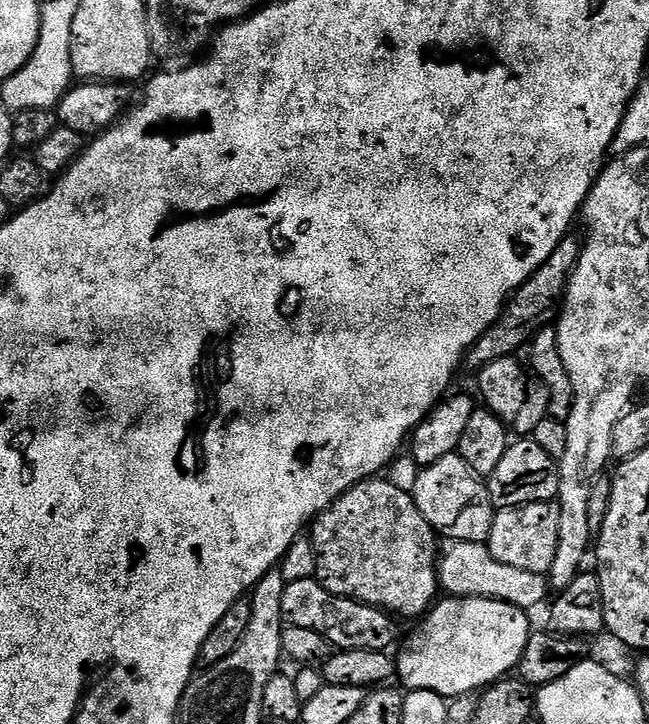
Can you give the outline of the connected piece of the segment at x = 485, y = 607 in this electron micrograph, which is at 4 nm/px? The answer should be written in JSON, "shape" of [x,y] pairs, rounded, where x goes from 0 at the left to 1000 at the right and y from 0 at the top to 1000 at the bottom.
{"shape":[[[689,825],[673,830],[610,903],[610,936],[627,954],[656,953],[686,964],[735,957],[784,932],[800,919],[820,874],[815,847],[786,833],[740,825]]]}

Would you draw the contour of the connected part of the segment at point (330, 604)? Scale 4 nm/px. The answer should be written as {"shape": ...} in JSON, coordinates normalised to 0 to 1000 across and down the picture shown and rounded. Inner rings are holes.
{"shape":[[[485,798],[438,808],[435,848],[439,863],[465,865],[465,870],[484,870],[496,876],[496,881],[508,885],[518,898],[569,895],[598,901],[610,884],[612,858],[590,840],[573,840],[567,834],[553,834],[550,829],[535,829],[532,823],[508,820]]]}

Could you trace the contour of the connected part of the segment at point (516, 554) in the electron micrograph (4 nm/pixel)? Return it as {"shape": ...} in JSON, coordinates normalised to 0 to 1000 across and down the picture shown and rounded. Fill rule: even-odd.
{"shape":[[[806,696],[797,702],[772,702],[760,711],[758,731],[750,743],[755,765],[780,782],[798,782],[798,787],[838,796],[851,785],[854,765],[860,762],[860,710],[863,698]]]}

